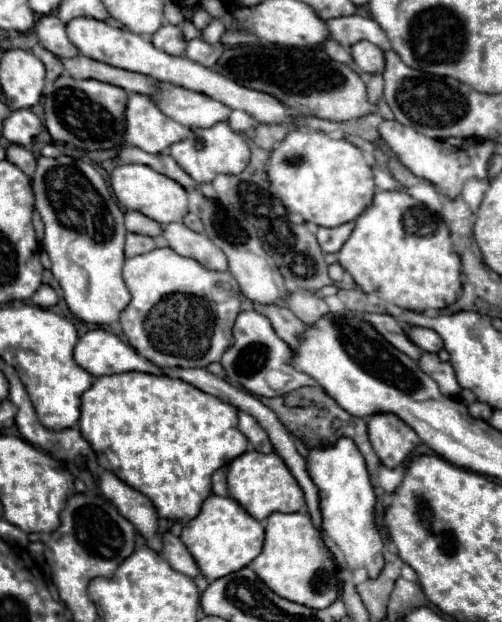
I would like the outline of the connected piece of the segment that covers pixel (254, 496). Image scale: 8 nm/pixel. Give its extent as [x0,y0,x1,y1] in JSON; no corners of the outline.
[228,449,306,521]

